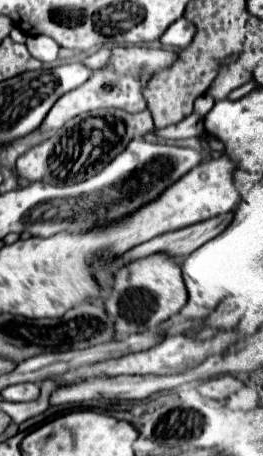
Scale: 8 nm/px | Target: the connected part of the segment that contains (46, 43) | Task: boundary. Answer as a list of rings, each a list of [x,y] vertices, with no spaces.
[[[29,36],[27,38],[27,48],[31,56],[35,56],[41,62],[55,62],[59,54],[59,44],[47,36]]]

